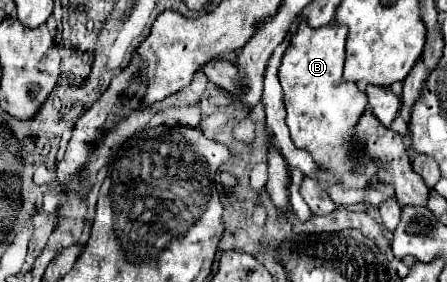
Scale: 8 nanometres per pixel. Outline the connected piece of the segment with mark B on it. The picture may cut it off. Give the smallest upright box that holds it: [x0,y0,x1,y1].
[278,19,376,187]

